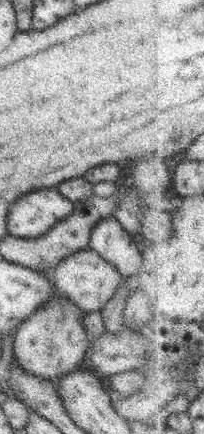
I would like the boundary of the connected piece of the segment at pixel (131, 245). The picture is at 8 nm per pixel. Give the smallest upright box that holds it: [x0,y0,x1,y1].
[88,216,142,281]

